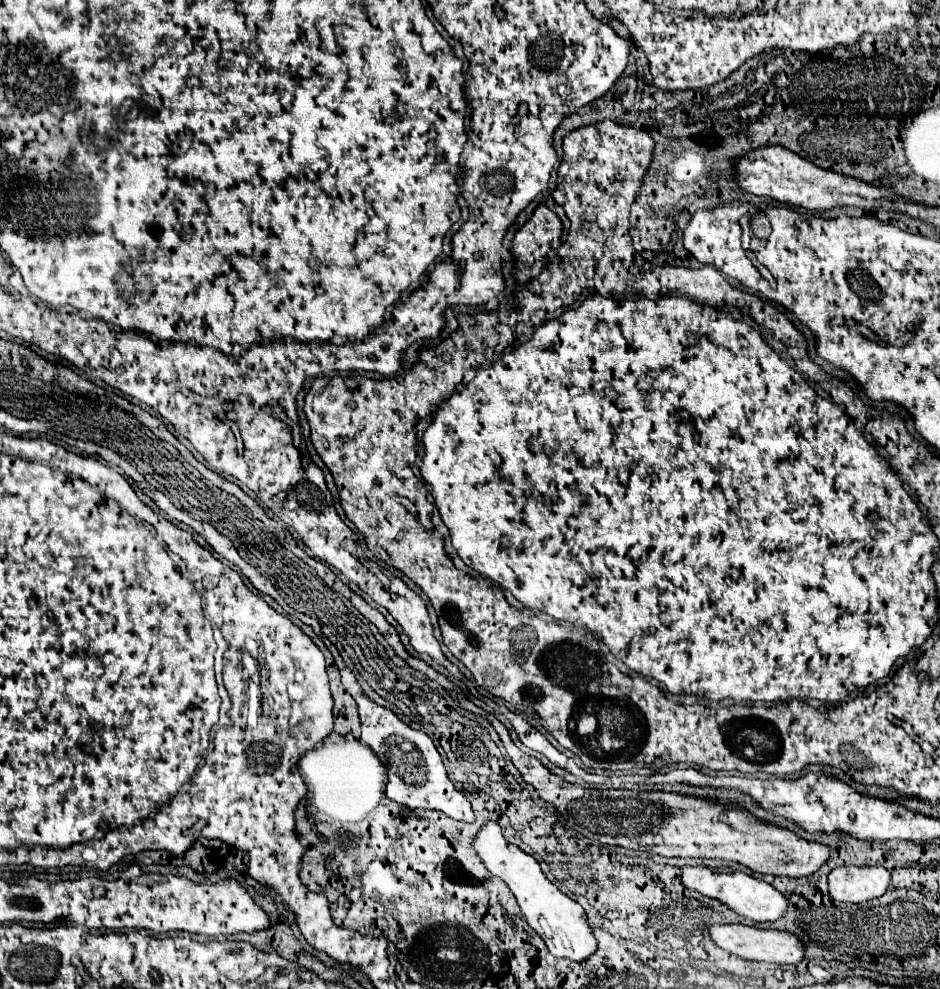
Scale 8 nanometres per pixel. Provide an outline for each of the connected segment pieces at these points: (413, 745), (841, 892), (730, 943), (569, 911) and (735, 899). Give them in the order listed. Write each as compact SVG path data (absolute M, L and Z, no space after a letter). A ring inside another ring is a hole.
M331 646L331 652L333 652L335 664L341 672L341 684L355 698L355 702L359 706L361 740L377 754L377 758L387 768L387 774L389 774L387 798L395 800L397 804L403 804L407 808L441 810L441 812L445 812L447 816L451 816L455 820L473 822L475 816L473 816L471 804L465 798L465 794L461 790L457 790L455 784L449 780L433 740L425 732L417 732L411 726L407 726L405 722L401 722L401 718L393 710L389 710L385 706L379 706L369 696L365 696L359 682L357 682L357 678L355 678L355 674L351 672L351 668L347 668L347 664L343 662L343 658L335 650L335 646Z
M839 866L829 874L829 894L837 902L867 902L887 892L891 872L881 866Z
M719 924L711 926L711 938L723 950L741 956L745 960L759 960L759 962L773 962L773 964L799 964L805 956L805 942L797 934L781 932L775 928L755 928L745 924Z
M487 820L479 828L479 832L473 836L473 850L477 852L477 856L481 858L485 868L509 886L509 890L513 892L517 904L521 906L529 926L533 926L535 932L545 940L547 948L553 956L581 962L595 952L597 942L591 934L591 928L587 924L587 916L585 916L583 908L545 878L545 874L539 868L539 862L531 854L509 844L503 836L501 826L495 820Z
M683 866L681 868L681 878L683 884L699 894L705 894L709 898L717 898L731 910L739 912L741 916L753 920L753 922L775 922L781 916L785 916L789 908L787 896L783 896L775 886L749 876L741 870L719 870L719 868L709 868L709 866Z

